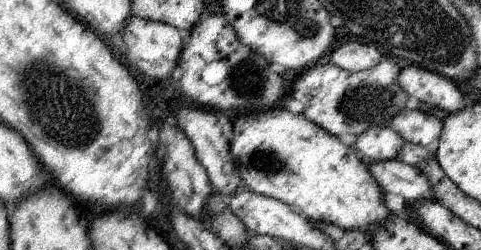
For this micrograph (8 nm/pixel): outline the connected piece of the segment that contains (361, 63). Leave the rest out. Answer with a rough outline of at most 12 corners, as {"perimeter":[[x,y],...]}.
{"perimeter":[[346,42],[329,54],[348,73],[384,59],[376,45]]}

